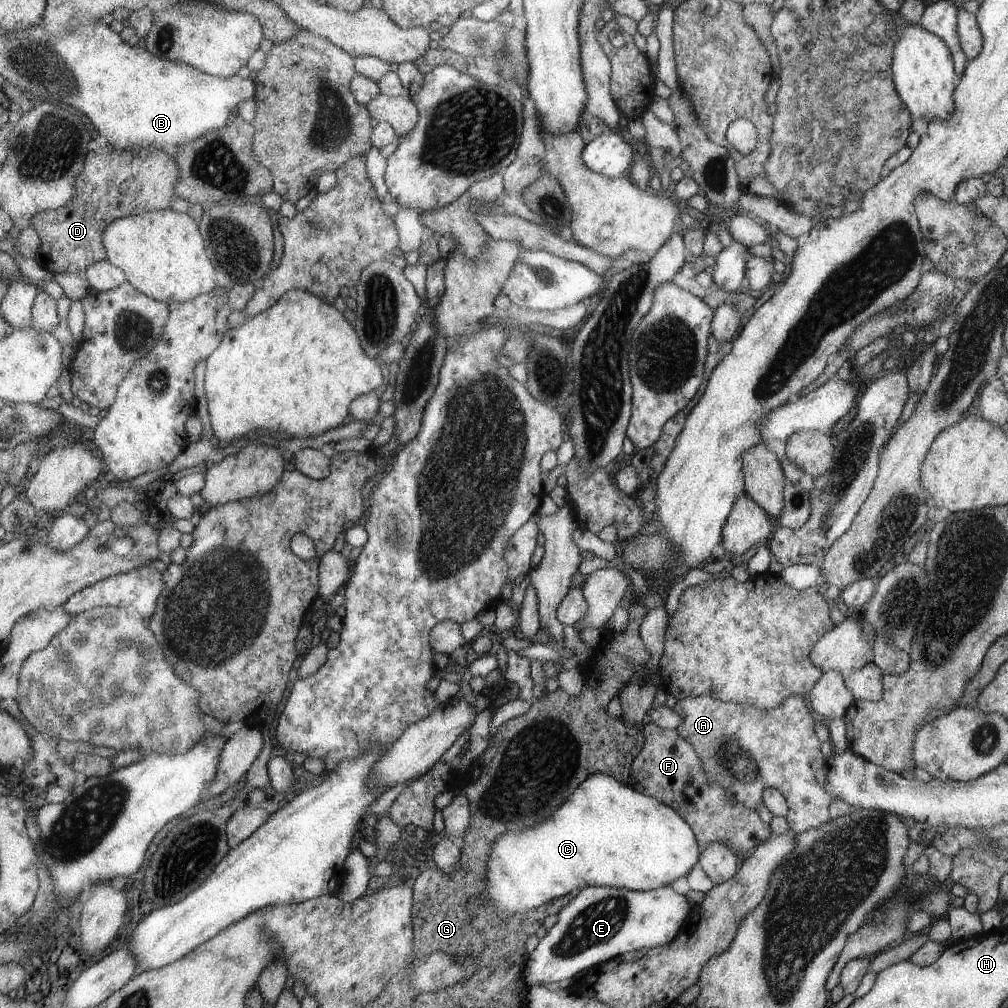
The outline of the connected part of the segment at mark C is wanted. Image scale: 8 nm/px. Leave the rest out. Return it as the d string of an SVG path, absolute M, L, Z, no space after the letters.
M595 773L587 776L587 779L579 784L578 788L565 800L565 804L555 810L555 816L547 818L547 822L543 822L539 826L533 826L533 828L527 828L523 832L507 832L505 836L499 836L495 840L495 846L491 850L491 856L489 856L491 860L489 860L489 866L487 866L489 870L487 870L487 886L485 886L487 894L483 896L483 900L495 904L495 908L499 908L499 912L527 912L527 910L537 908L537 906L553 900L553 898L566 895L573 888L584 888L587 884L601 887L623 888L629 891L655 890L660 885L667 886L667 884L671 884L677 878L685 876L698 863L700 854L701 849L698 847L693 830L673 809L664 805L661 801L655 800L654 797L636 792L629 785L615 780L613 776Z

